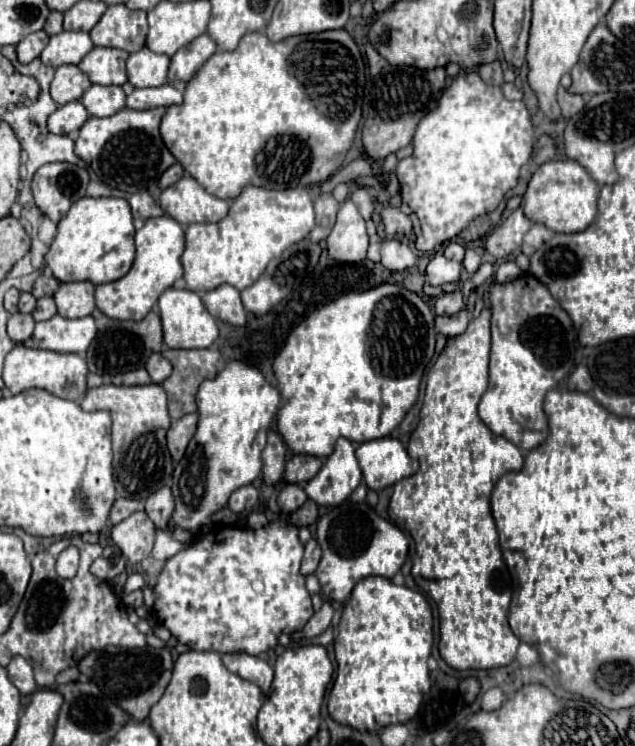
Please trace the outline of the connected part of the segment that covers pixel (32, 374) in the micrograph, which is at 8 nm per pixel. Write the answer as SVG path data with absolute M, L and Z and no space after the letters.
M16 345L4 361L2 379L14 395L18 395L24 389L38 387L56 397L80 403L86 393L86 375L88 375L88 367L80 355L74 355L74 353L62 355L56 351L42 351L42 349L30 349L24 345Z

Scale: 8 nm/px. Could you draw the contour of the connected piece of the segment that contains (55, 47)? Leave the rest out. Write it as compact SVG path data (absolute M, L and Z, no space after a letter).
M62 31L50 37L50 43L40 53L42 63L50 67L60 67L66 63L80 63L80 59L94 47L92 39L84 31Z

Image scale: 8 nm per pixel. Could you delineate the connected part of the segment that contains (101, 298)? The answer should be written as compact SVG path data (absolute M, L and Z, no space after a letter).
M154 217L136 231L136 259L132 269L118 281L96 287L96 307L110 319L142 321L158 301L158 297L182 277L180 255L184 251L184 229L172 217Z

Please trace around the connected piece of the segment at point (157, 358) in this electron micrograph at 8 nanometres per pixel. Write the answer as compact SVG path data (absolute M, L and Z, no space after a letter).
M154 353L154 355L148 359L146 369L148 369L150 377L152 377L152 383L162 383L162 381L164 381L166 377L170 377L170 373L172 373L172 365L170 365L170 361L168 361L162 353Z

